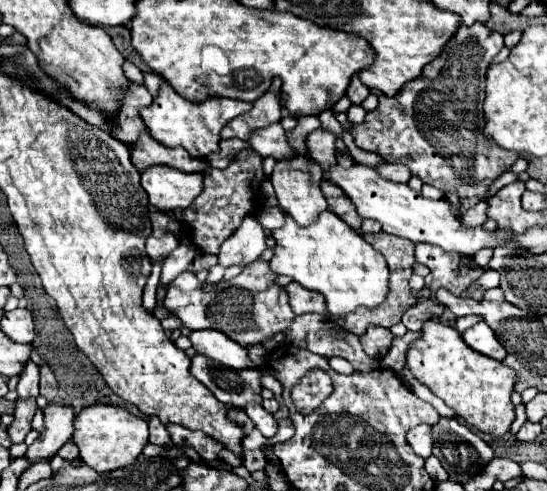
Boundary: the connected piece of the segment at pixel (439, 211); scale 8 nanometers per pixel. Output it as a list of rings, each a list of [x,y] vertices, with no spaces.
[[[355,163],[349,169],[343,169],[341,165],[331,165],[327,171],[323,171],[323,179],[337,185],[351,199],[359,217],[381,223],[383,231],[397,235],[397,237],[439,245],[441,249],[459,253],[459,255],[473,255],[481,247],[495,247],[507,239],[507,233],[499,231],[499,229],[493,233],[487,233],[483,227],[475,227],[475,229],[461,227],[459,219],[451,213],[449,203],[445,199],[439,199],[439,201],[425,199],[425,197],[421,197],[421,193],[413,191],[405,183],[395,183],[395,181],[383,179],[377,173],[377,169],[373,169],[369,165]]]

